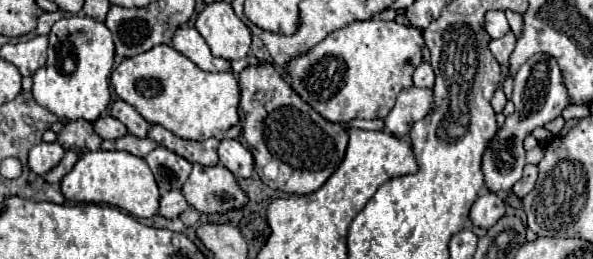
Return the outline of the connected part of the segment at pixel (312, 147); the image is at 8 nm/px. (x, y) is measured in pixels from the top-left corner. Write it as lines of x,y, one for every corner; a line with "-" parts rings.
273,65
247,67
239,73
237,79
241,89
241,109
245,113
243,139
255,157
255,169
259,175
269,161
275,161
279,165
279,175
275,181
265,181
269,187
297,195
317,191
339,167
337,159
341,163
345,155
345,127
329,123
319,113
315,113
289,87
289,83

